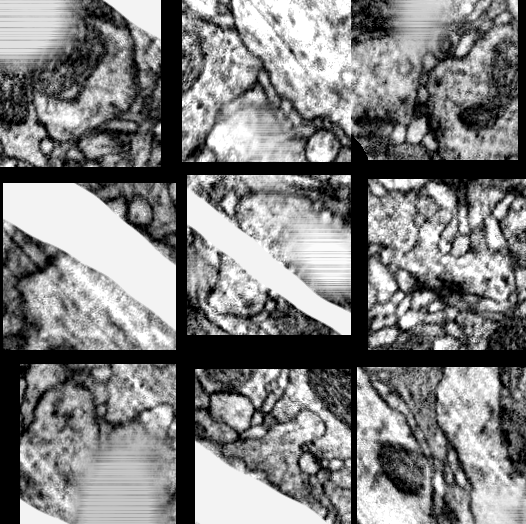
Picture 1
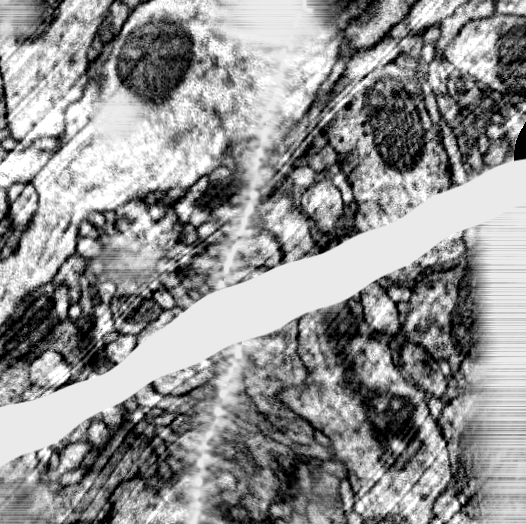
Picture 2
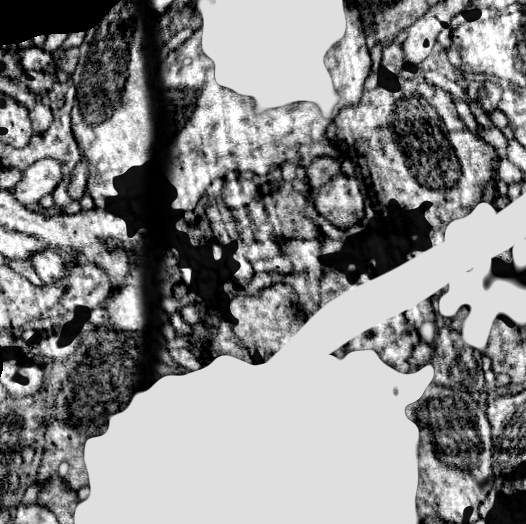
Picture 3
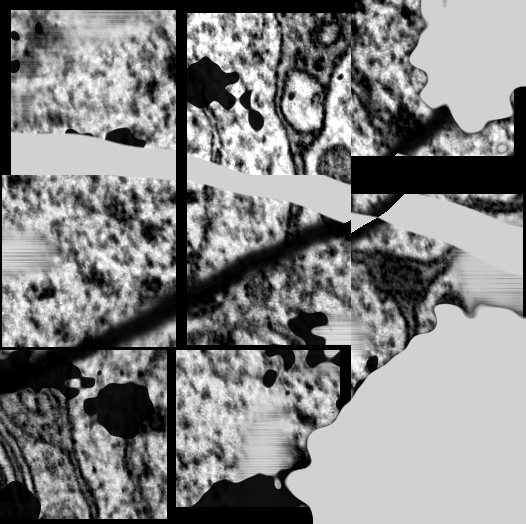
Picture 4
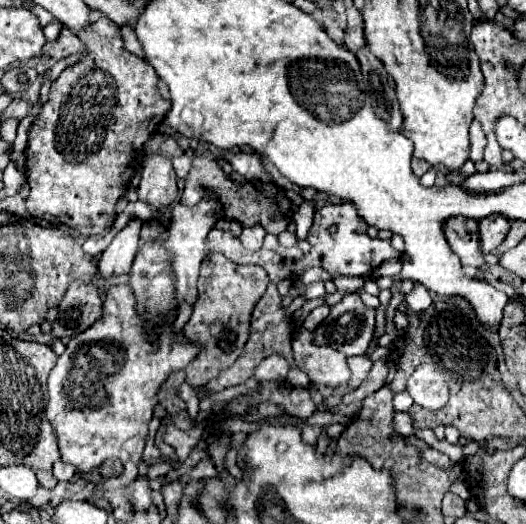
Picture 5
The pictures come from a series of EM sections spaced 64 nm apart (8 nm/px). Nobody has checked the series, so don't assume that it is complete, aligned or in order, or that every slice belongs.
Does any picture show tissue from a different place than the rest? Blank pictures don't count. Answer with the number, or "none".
4

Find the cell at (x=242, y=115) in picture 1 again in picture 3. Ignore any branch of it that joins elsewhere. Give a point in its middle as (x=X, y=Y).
(x=339, y=199)

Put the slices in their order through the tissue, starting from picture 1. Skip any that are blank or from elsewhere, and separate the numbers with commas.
1, 3, 5, 2

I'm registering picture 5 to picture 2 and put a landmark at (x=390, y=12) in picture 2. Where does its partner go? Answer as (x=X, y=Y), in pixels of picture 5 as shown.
(x=97, y=0)

